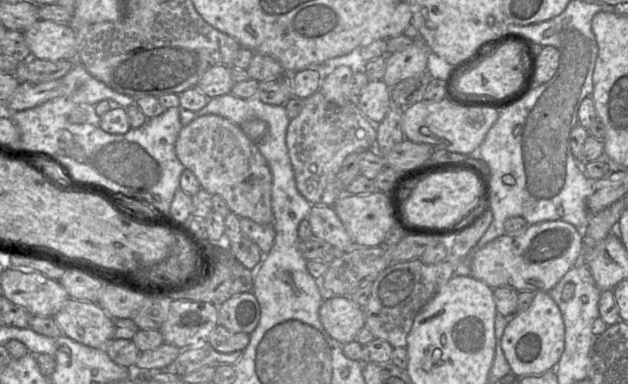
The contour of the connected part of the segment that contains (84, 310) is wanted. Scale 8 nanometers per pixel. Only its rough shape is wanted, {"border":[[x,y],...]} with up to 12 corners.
{"border":[[69,298],[53,319],[64,336],[105,348],[114,320],[98,303]]}

